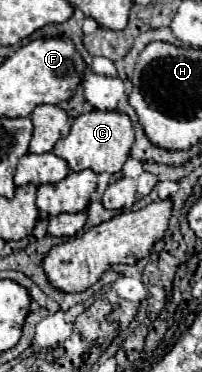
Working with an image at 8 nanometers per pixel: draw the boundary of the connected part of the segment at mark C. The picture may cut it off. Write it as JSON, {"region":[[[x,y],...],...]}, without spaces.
{"region":[[[90,111],[74,119],[68,137],[60,139],[54,145],[52,153],[64,159],[70,171],[92,169],[96,173],[120,173],[128,159],[132,143],[134,143],[134,127],[128,115],[118,113],[118,111],[104,111],[104,113]]]}

